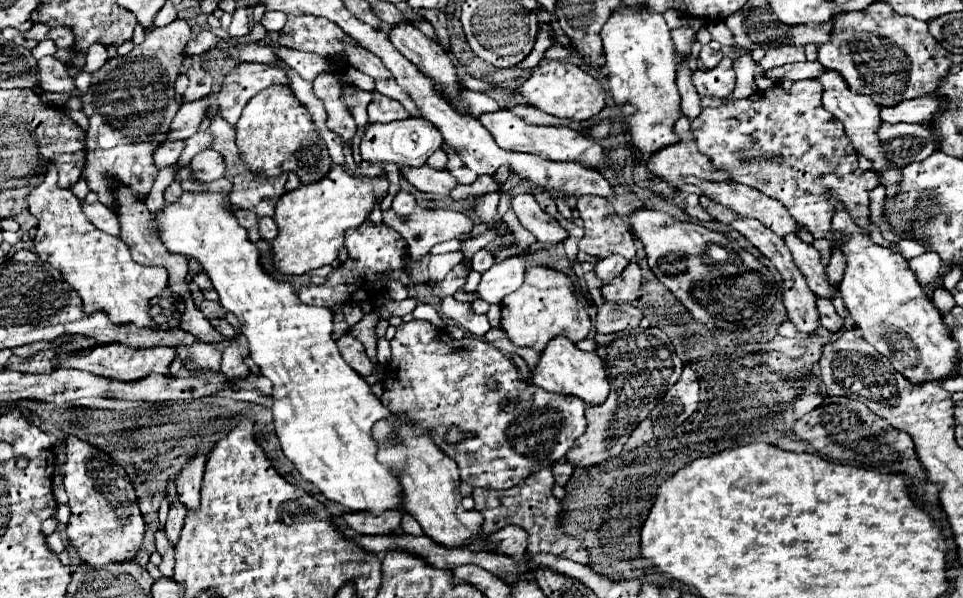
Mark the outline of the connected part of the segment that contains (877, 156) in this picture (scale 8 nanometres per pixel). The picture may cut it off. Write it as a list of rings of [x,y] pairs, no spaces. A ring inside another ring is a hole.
[[[825,70],[819,78],[817,78],[823,86],[823,106],[845,126],[845,134],[847,138],[853,142],[857,154],[863,154],[865,158],[869,158],[873,162],[873,170],[891,170],[891,162],[883,156],[883,150],[879,150],[879,140],[875,136],[875,130],[881,124],[879,118],[879,106],[863,94],[855,94],[849,90],[847,82],[843,80],[843,76],[837,74],[837,70]]]

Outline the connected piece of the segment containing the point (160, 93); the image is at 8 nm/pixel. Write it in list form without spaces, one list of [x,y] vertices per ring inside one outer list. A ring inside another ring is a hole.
[[[173,20],[171,24],[157,28],[151,26],[145,32],[143,44],[135,46],[127,56],[109,58],[97,72],[91,74],[91,86],[87,94],[77,94],[75,80],[69,76],[69,66],[55,56],[45,56],[39,60],[39,86],[45,92],[59,92],[77,96],[81,100],[81,110],[89,118],[89,136],[87,142],[87,166],[85,178],[93,192],[99,194],[99,202],[113,208],[109,182],[103,174],[111,174],[111,178],[123,182],[133,192],[147,196],[159,168],[155,166],[153,152],[165,140],[169,124],[179,110],[179,102],[175,100],[175,80],[179,76],[179,68],[183,64],[185,46],[189,42],[191,30],[187,20]],[[163,38],[165,42],[159,48],[153,48],[153,40]],[[131,144],[143,144],[143,150],[125,150]]]

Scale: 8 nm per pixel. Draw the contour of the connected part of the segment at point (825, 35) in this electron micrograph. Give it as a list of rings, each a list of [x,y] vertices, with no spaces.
[[[761,4],[753,6],[753,8],[747,8],[747,12],[745,10],[737,10],[735,14],[731,14],[723,22],[727,24],[727,28],[731,28],[735,50],[741,50],[741,52],[751,52],[755,48],[769,50],[769,48],[783,46],[783,44],[793,44],[793,46],[801,46],[801,48],[805,48],[807,44],[821,46],[821,44],[827,44],[831,40],[831,30],[833,30],[833,20],[823,22],[819,26],[809,26],[809,24],[783,26],[783,22],[779,22],[775,18],[775,14],[771,12],[771,8],[767,4],[763,4],[763,8],[761,8]]]

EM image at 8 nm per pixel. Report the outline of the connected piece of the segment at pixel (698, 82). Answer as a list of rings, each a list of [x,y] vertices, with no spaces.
[[[725,56],[713,70],[697,68],[693,72],[693,84],[699,96],[719,96],[719,98],[729,96],[735,88],[733,60]]]

